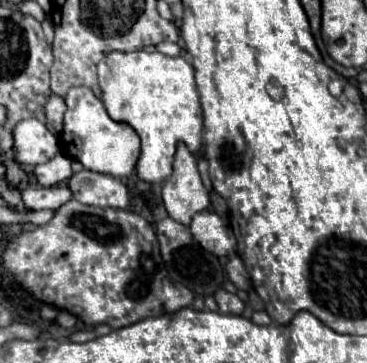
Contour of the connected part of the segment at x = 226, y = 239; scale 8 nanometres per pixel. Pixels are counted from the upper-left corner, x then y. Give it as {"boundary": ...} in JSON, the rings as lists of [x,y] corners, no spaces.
{"boundary":[[[203,210],[191,220],[193,238],[211,254],[227,256],[235,250],[235,234],[214,211]]]}

